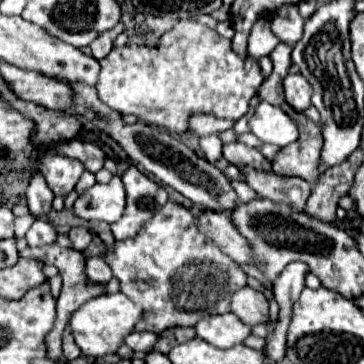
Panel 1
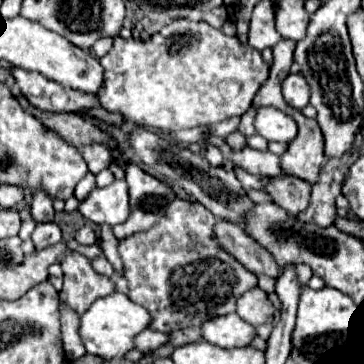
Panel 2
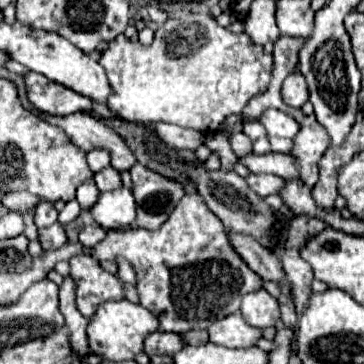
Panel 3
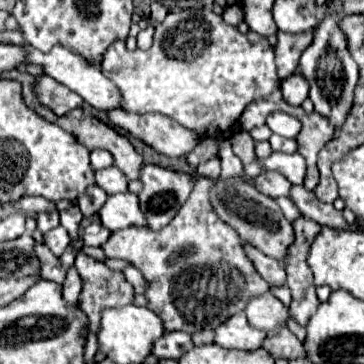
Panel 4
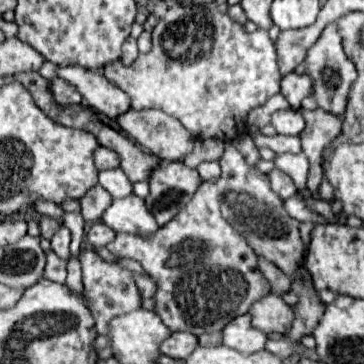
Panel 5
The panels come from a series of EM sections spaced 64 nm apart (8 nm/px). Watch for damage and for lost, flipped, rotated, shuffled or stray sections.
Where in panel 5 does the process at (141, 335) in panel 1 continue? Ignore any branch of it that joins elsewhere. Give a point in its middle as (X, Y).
(180, 344)

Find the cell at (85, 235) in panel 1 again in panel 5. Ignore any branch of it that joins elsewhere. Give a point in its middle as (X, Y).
(100, 235)

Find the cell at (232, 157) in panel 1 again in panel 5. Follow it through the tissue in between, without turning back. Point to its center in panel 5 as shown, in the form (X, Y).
(296, 166)

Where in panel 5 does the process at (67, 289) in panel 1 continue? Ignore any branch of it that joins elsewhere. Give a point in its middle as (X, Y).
(110, 292)

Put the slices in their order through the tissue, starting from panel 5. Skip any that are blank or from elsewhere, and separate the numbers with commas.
5, 4, 3, 2, 1

